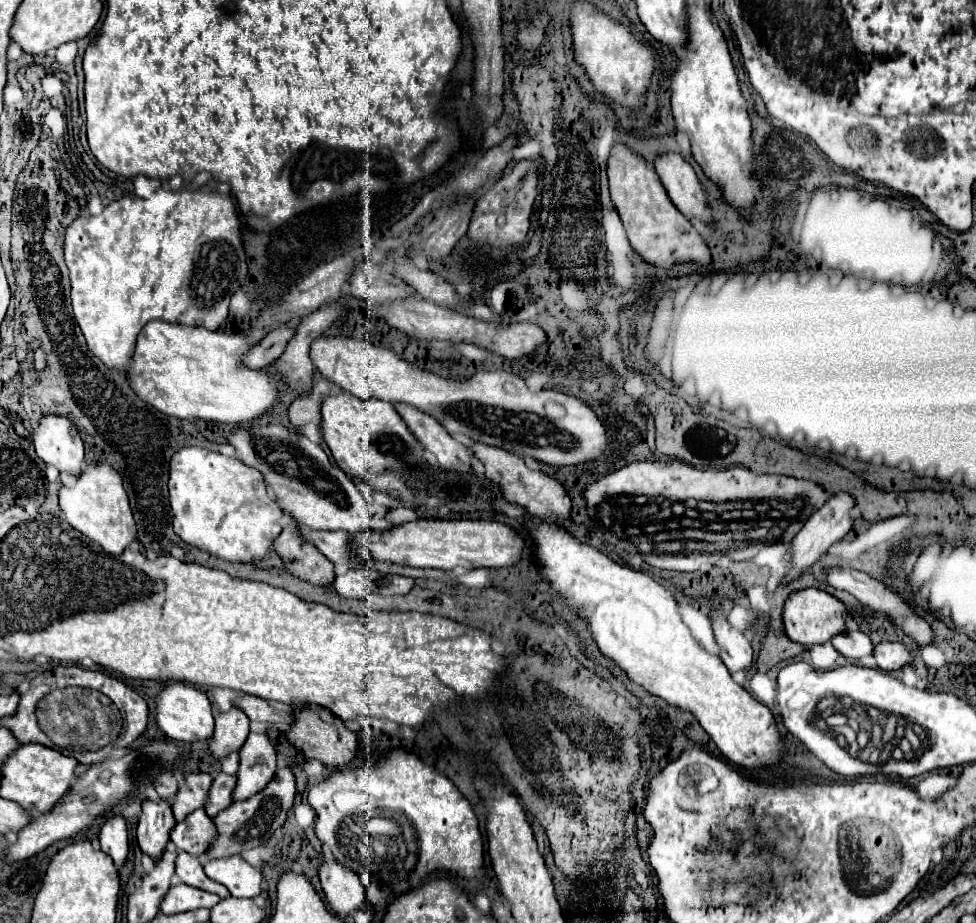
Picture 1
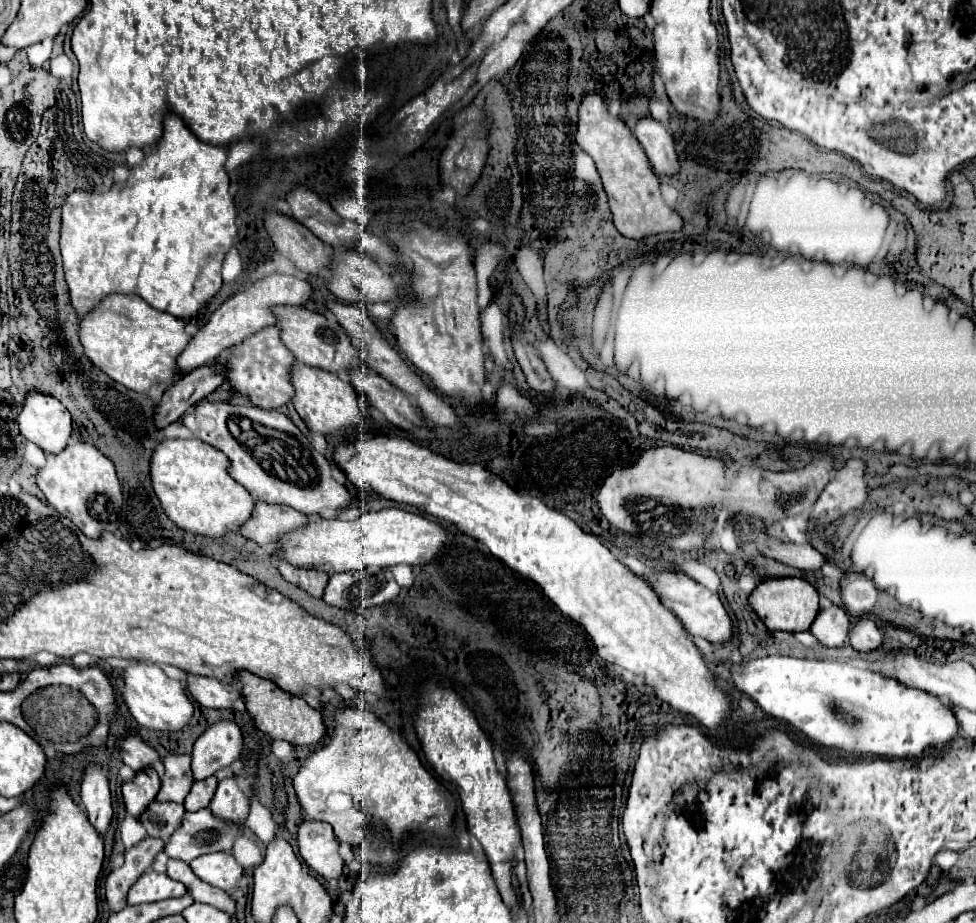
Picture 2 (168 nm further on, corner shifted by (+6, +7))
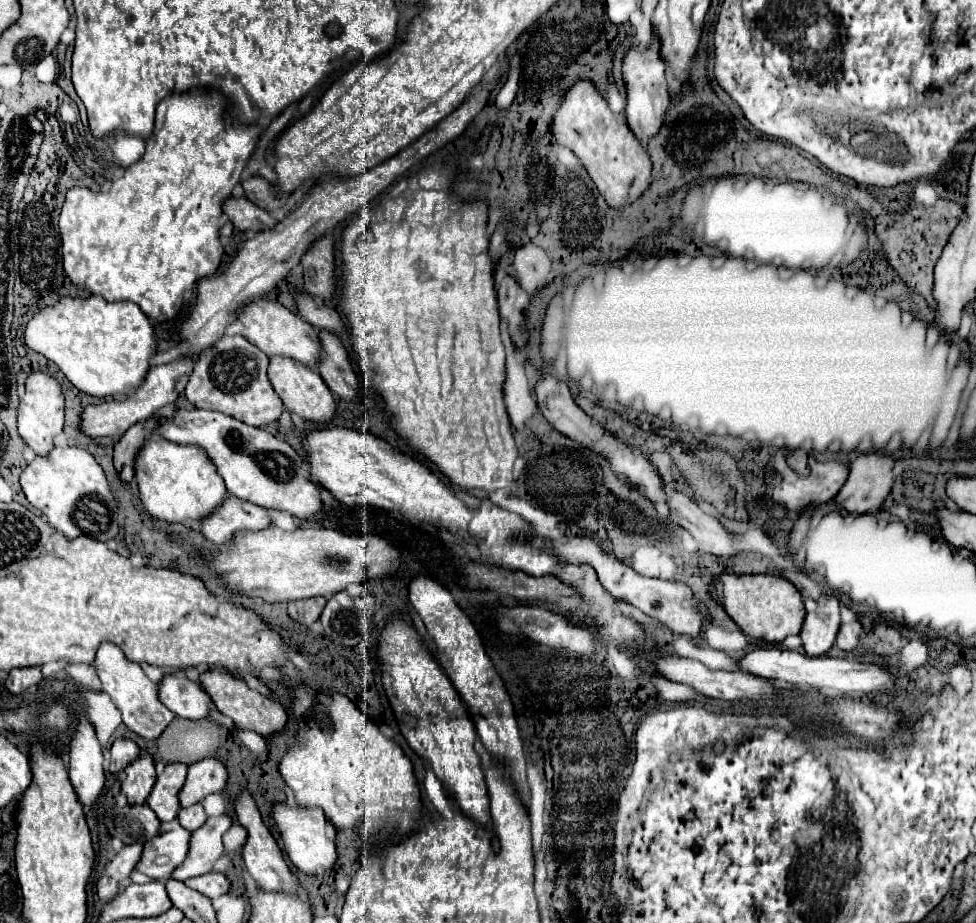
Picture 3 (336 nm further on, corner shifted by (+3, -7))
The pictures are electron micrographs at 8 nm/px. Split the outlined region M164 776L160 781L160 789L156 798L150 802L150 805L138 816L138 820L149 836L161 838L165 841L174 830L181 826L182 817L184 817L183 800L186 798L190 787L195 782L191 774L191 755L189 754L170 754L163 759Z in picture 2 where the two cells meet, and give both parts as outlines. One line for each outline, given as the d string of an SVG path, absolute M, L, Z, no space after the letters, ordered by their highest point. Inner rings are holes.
M170 754L163 759L164 776L156 794L158 802L183 804L190 787L195 782L191 774L191 755Z
M154 799L138 816L138 820L149 836L165 841L174 830L181 826L184 817L184 805L175 802L158 802Z

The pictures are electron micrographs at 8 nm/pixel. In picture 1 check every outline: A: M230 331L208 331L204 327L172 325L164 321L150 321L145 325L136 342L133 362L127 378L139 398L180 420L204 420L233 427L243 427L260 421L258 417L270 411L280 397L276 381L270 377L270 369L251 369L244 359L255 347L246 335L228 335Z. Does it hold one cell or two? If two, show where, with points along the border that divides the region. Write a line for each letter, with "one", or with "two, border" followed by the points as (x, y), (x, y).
A: one

